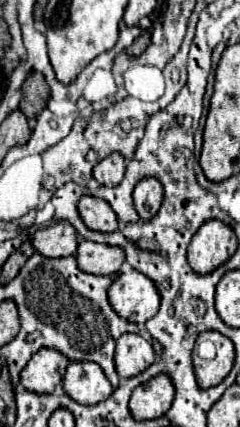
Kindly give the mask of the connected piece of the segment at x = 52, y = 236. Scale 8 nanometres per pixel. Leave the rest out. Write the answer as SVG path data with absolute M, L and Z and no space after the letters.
M69 222L37 230L31 238L33 248L45 258L65 258L77 250L77 232Z

